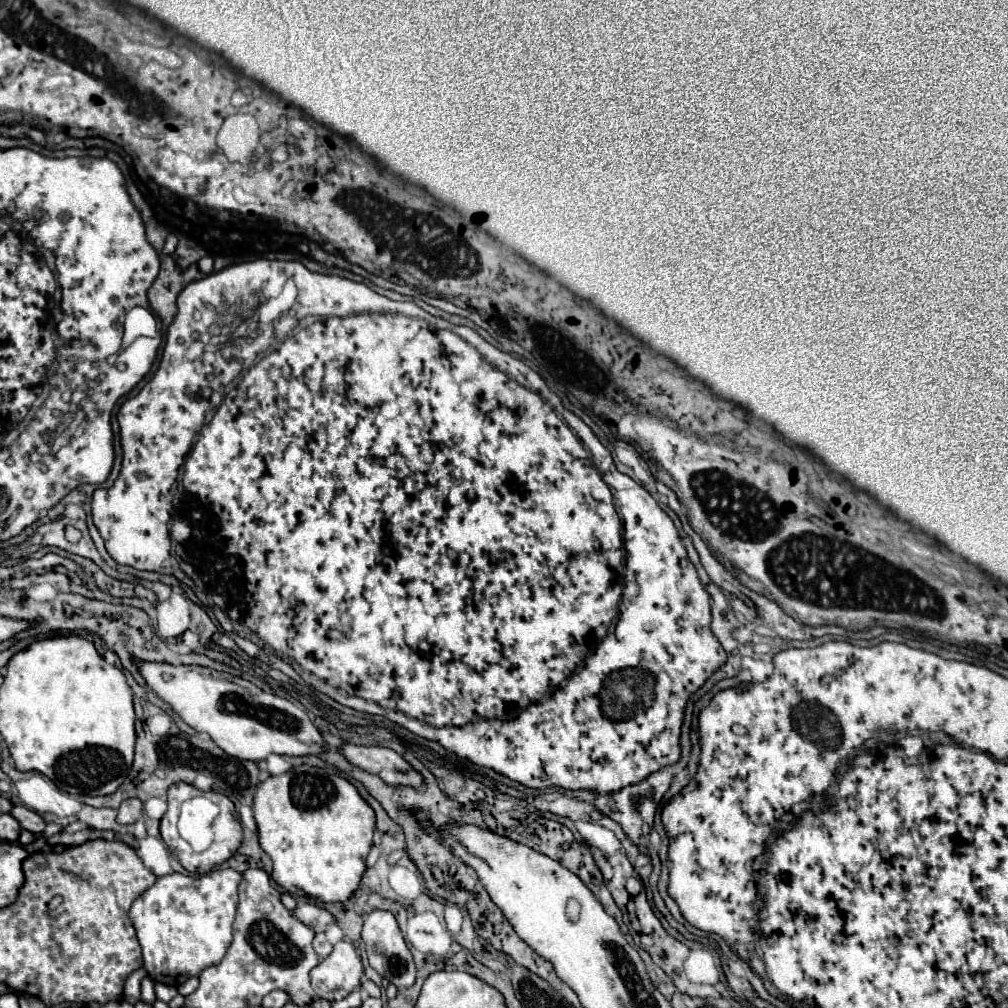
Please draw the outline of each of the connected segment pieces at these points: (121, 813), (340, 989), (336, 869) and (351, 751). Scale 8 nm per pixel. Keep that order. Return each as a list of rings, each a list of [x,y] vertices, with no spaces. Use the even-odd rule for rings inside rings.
[[[128,798],[118,808],[118,822],[132,824],[142,816],[142,802],[138,798]]]
[[[346,940],[338,942],[328,958],[324,958],[310,974],[312,988],[318,998],[342,1000],[360,986],[362,962],[354,946]]]
[[[296,766],[280,776],[270,776],[264,780],[258,786],[252,810],[258,824],[260,846],[272,858],[272,880],[278,886],[282,886],[292,896],[304,892],[306,896],[324,904],[346,902],[356,892],[366,870],[366,856],[372,848],[376,814],[346,778],[328,768]]]
[[[342,744],[340,752],[344,758],[370,772],[380,776],[386,784],[392,786],[412,786],[420,788],[422,786],[422,776],[394,750],[384,748],[384,746],[358,746],[358,744]]]

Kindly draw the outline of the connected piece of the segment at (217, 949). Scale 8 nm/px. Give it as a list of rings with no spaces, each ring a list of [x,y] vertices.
[[[232,868],[212,870],[196,878],[174,872],[158,878],[154,886],[134,900],[130,920],[142,946],[144,968],[154,982],[180,986],[188,978],[200,976],[208,966],[222,962],[232,944],[232,922],[238,904],[236,888],[240,878],[242,874]]]

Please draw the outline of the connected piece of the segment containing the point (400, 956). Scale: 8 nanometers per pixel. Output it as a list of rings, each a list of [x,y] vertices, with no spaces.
[[[374,910],[370,914],[364,916],[364,928],[362,928],[362,942],[368,954],[368,962],[370,966],[382,976],[386,978],[390,984],[394,984],[398,990],[408,988],[414,984],[414,976],[416,976],[416,968],[414,968],[414,960],[412,954],[402,938],[402,932],[398,928],[396,918],[386,912],[386,910]]]

